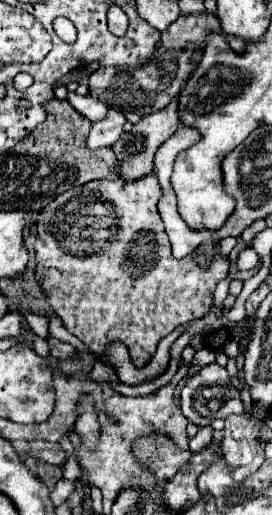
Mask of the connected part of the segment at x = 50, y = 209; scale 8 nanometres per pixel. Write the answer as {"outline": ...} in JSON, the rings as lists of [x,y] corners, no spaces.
{"outline":[[[154,173],[138,183],[100,179],[60,193],[36,215],[34,273],[52,311],[62,319],[64,327],[94,353],[104,353],[112,341],[122,341],[136,367],[144,367],[150,361],[162,337],[208,313],[216,283],[230,273],[228,257],[216,257],[208,269],[200,269],[190,255],[180,261],[172,257],[170,241],[156,207],[158,195],[162,195],[162,189]]]}

